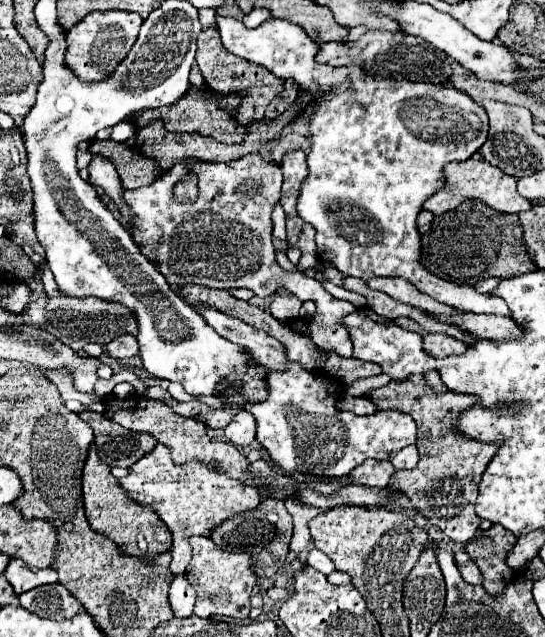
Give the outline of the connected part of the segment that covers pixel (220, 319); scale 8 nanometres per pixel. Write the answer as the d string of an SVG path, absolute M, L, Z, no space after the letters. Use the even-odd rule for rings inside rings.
M193 305L193 309L197 313L201 313L201 317L225 339L245 347L249 353L253 353L253 357L263 363L265 367L271 369L283 369L287 363L287 355L283 345L269 337L263 331L257 331L255 327L243 323L241 319L233 319L221 311L217 311L215 307L209 305Z

